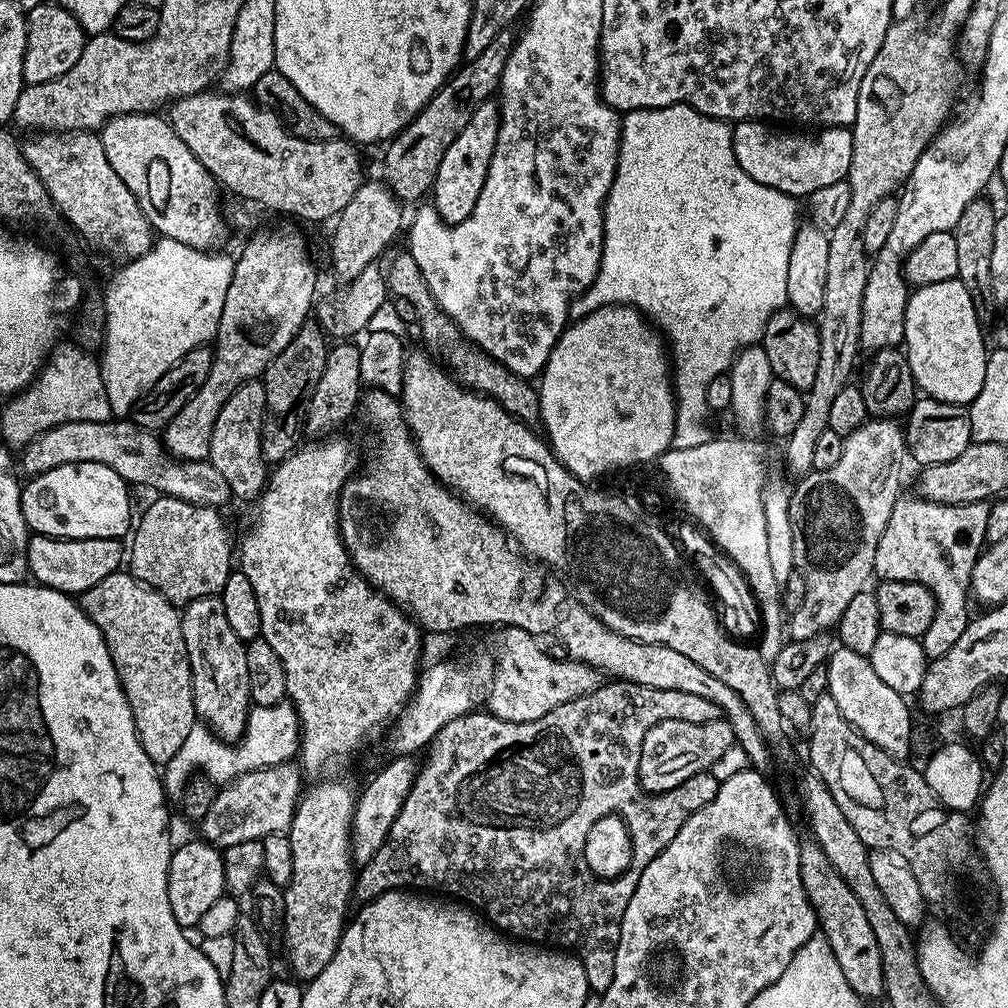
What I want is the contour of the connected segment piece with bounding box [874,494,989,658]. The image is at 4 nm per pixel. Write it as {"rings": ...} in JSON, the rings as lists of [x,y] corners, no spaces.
{"rings":[[[905,495],[897,499],[894,510],[890,514],[890,522],[886,522],[886,530],[882,530],[882,538],[878,542],[878,554],[874,554],[874,572],[880,580],[901,580],[902,582],[918,582],[929,588],[936,599],[934,622],[930,622],[930,630],[922,637],[924,655],[935,658],[946,654],[958,638],[966,630],[970,613],[970,585],[974,562],[980,557],[986,541],[986,522],[988,521],[989,505],[979,500],[973,504],[935,504],[919,495]]]}

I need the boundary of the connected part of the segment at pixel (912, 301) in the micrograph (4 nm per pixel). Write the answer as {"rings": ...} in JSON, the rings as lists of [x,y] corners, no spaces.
{"rings":[[[959,277],[923,284],[909,295],[904,353],[917,387],[929,399],[961,406],[974,401],[982,389],[989,355],[982,331],[973,297]]]}

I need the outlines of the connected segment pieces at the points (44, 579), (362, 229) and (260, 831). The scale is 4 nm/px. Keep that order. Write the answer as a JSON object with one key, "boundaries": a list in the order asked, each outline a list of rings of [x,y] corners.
{"boundaries":[[[[36,534],[28,542],[28,571],[31,579],[43,587],[79,594],[102,582],[102,578],[121,571],[126,560],[126,548],[122,545],[120,540],[110,538],[61,540]]],[[[368,178],[358,186],[354,198],[350,198],[350,202],[346,202],[346,206],[334,220],[336,229],[332,232],[332,268],[336,271],[338,279],[344,280],[343,282],[356,280],[362,274],[362,270],[373,267],[377,263],[376,259],[395,242],[396,235],[399,232],[401,235],[400,208],[402,208],[401,201],[397,200],[387,183],[380,181],[379,184],[378,181]]],[[[289,762],[273,768],[254,770],[228,781],[217,791],[214,806],[210,806],[204,819],[199,821],[199,835],[223,850],[235,846],[237,842],[263,840],[275,832],[287,833],[302,795],[301,769],[296,769],[294,765]]]]}

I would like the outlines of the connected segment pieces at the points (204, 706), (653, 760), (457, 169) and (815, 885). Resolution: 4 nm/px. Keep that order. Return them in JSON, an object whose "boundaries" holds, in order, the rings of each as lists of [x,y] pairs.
{"boundaries":[[[[219,595],[203,596],[183,605],[180,621],[182,638],[186,642],[186,654],[190,662],[196,715],[219,740],[235,742],[244,735],[248,725],[248,714],[253,707],[250,698],[250,674],[246,670],[245,641],[240,640],[238,634],[234,634],[234,629],[230,627],[230,622],[226,622],[226,609],[222,607]]],[[[723,718],[702,722],[701,724],[686,722],[685,720],[663,720],[658,722],[642,738],[642,750],[638,762],[640,786],[647,793],[664,793],[672,790],[679,784],[686,782],[692,775],[709,771],[712,764],[718,762],[718,758],[722,758],[722,754],[726,754],[726,750],[730,750],[735,744],[736,735],[734,730],[728,725],[728,721]]],[[[492,98],[483,100],[474,110],[474,114],[470,114],[466,126],[462,126],[462,134],[458,134],[458,138],[450,142],[446,154],[442,154],[442,162],[436,171],[436,181],[432,184],[430,203],[444,223],[457,224],[470,218],[474,206],[478,204],[478,194],[482,194],[482,186],[486,186],[486,174],[494,158],[499,129],[499,103]]],[[[814,842],[800,845],[800,873],[806,898],[816,911],[819,931],[826,942],[830,942],[830,950],[834,950],[834,958],[838,958],[838,967],[846,982],[850,982],[850,990],[854,990],[854,994],[868,1002],[875,996],[883,997],[884,975],[878,938],[874,938],[874,929],[870,927],[866,910],[862,910],[862,902],[858,902],[854,890],[850,890],[850,886],[842,882],[842,874],[838,874],[838,870],[830,866],[830,858],[826,858],[826,854],[822,854],[822,850]]]]}

